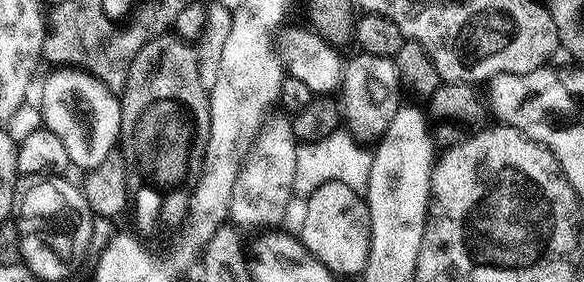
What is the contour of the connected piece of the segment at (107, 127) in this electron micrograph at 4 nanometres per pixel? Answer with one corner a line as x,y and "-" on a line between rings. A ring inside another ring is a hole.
56,67
44,81
44,90
40,93
40,113
44,116
43,128
54,131
66,147
75,168
91,171
97,169
105,159
113,156
115,145
120,141
120,99
113,90
106,88
98,78
82,69

